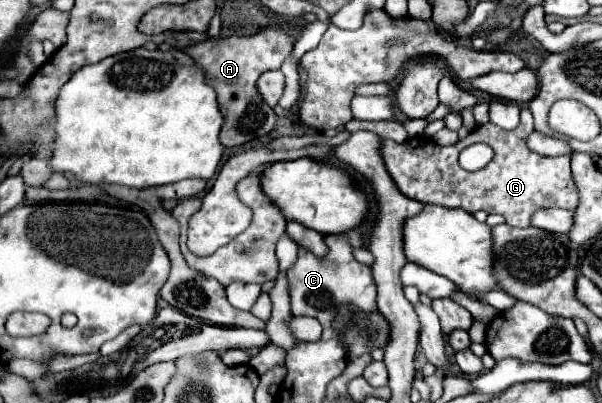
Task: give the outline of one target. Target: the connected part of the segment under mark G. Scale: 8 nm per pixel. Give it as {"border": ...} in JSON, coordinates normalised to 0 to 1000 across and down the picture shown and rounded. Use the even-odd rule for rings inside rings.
{"border":[[[879,266],[865,270],[865,305],[859,320],[839,325],[819,305],[792,310],[772,345],[756,360],[719,360],[716,345],[689,340],[673,355],[636,350],[640,409],[659,454],[663,474],[689,499],[719,504],[736,514],[766,514],[776,529],[796,519],[809,529],[829,529],[852,563],[899,563],[905,573],[945,578],[952,563],[952,524],[958,519],[962,484],[949,439],[949,385],[902,390],[875,365],[875,340],[885,330],[885,285]],[[786,355],[809,355],[819,370],[819,395],[796,424],[779,429],[762,414],[762,375]],[[929,514],[929,519],[912,519]],[[905,519],[905,524],[892,524]]]}

